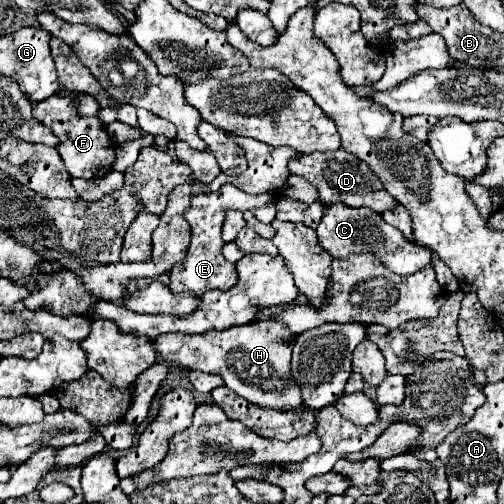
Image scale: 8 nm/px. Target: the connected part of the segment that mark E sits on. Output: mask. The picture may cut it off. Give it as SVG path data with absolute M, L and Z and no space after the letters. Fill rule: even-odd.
M224 184L218 192L200 192L192 196L192 204L190 208L184 212L186 220L190 222L192 228L192 242L190 242L190 250L184 256L184 260L180 260L172 272L170 272L170 290L172 292L192 292L196 296L202 296L208 290L226 290L232 288L238 280L236 276L236 264L228 262L222 256L222 220L228 208L234 210L250 210L260 222L272 222L276 216L276 196L274 194L246 194L240 188L232 186L232 184Z

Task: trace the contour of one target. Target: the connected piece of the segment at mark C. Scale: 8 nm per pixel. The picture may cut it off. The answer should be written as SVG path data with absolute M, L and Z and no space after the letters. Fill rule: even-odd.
M330 204L324 208L324 216L316 230L320 246L334 258L348 258L350 254L372 252L382 258L384 266L400 276L408 276L430 262L430 250L408 242L400 230L392 228L382 220L380 214L370 208L344 208L344 204Z

